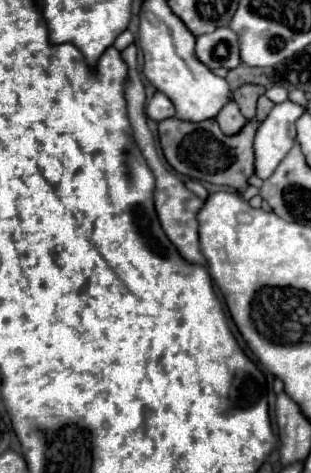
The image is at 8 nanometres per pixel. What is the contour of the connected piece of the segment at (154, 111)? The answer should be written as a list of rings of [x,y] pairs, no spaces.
[[[156,91],[154,97],[146,105],[146,115],[150,119],[154,119],[154,121],[162,121],[162,119],[168,119],[168,117],[174,117],[176,115],[176,107],[164,93]]]

